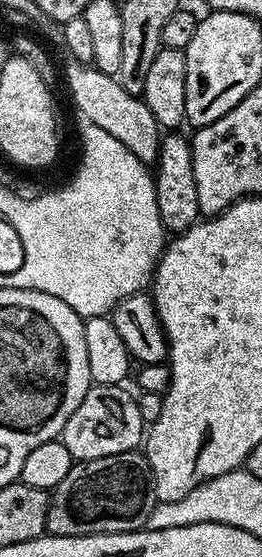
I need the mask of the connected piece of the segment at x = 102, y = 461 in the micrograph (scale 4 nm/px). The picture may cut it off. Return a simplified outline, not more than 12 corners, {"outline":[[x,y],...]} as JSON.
{"outline":[[139,450],[76,461],[46,531],[139,531],[153,506]]}

